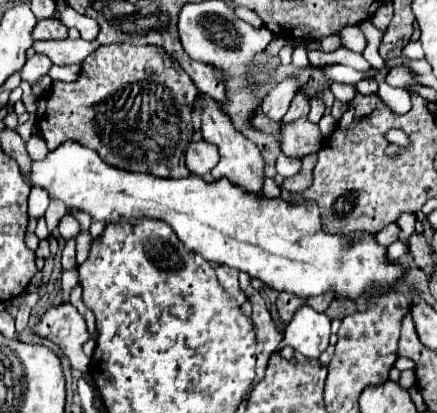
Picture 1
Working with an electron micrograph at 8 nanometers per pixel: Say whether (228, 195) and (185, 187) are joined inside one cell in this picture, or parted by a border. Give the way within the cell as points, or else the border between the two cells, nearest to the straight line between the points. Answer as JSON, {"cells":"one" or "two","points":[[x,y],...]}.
{"cells":"one","points":[[207,191]]}

